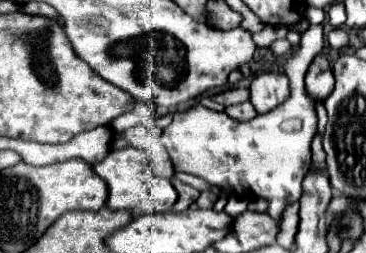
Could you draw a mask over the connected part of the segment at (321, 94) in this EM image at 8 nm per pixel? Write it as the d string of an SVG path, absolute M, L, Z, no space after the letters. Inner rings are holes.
M317 55L305 75L307 93L313 97L315 103L325 101L329 97L329 93L333 91L333 85L335 85L335 81L333 81L333 71L331 71L329 61L323 55Z

